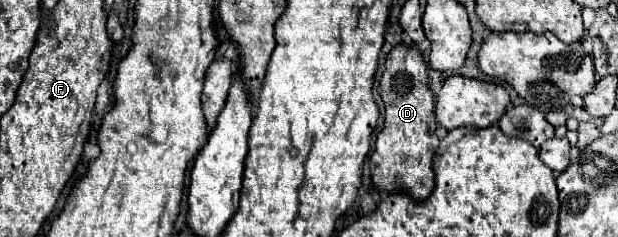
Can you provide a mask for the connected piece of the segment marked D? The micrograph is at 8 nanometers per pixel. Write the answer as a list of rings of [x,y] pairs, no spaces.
[[[396,45],[384,63],[380,79],[380,97],[384,103],[384,127],[376,137],[374,153],[370,155],[372,187],[376,191],[396,191],[396,175],[402,173],[402,191],[414,201],[424,201],[434,189],[432,157],[438,149],[434,135],[438,123],[434,115],[434,95],[428,89],[428,67],[422,53],[414,47]]]

